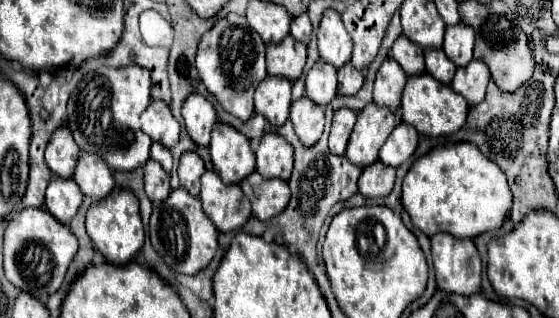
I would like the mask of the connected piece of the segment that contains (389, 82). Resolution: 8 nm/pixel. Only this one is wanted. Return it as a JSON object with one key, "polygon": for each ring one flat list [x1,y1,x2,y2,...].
{"polygon":[[386,57,374,81,374,103,396,111,400,105,400,93,404,89,406,79,408,77,404,75,404,69,392,57]]}

